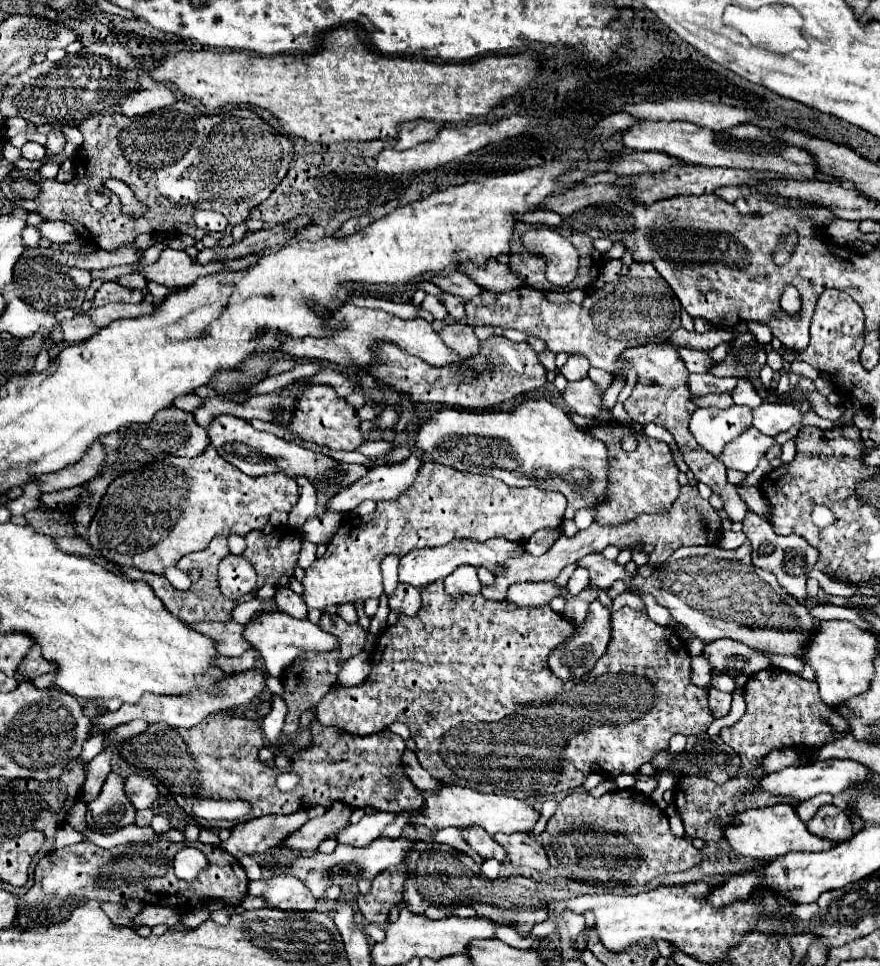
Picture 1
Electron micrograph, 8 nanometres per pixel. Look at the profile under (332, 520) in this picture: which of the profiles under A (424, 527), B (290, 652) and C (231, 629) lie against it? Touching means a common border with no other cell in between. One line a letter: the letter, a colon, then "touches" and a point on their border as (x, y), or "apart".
A: touches (336, 532)
B: apart
C: apart

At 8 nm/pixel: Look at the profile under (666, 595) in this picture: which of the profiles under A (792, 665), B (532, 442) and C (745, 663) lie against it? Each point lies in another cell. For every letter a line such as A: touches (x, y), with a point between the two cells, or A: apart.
A: touches (778, 652)
B: apart
C: touches (733, 640)

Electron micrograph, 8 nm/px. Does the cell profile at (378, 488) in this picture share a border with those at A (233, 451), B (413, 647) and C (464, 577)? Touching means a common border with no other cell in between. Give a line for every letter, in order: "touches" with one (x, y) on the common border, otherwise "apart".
A: touches (352, 482)
B: apart
C: apart

